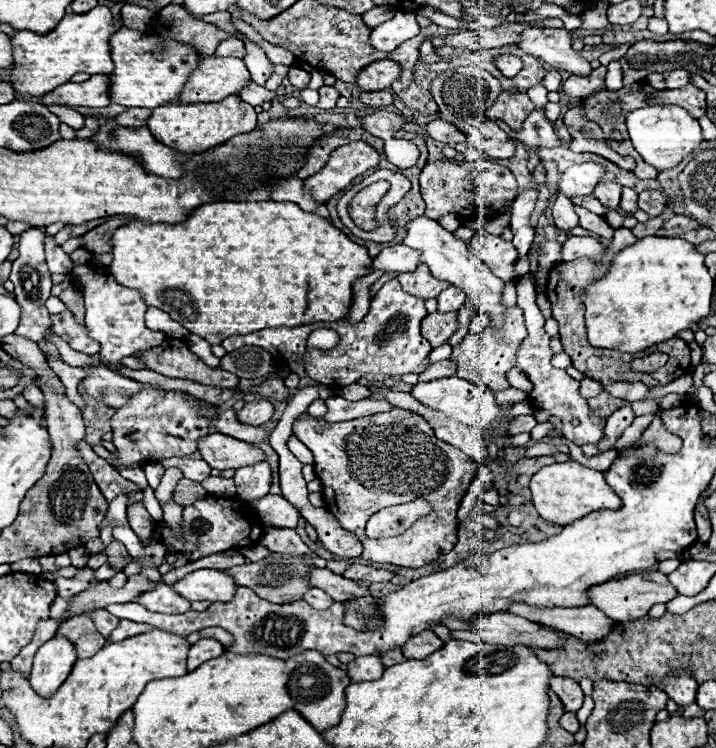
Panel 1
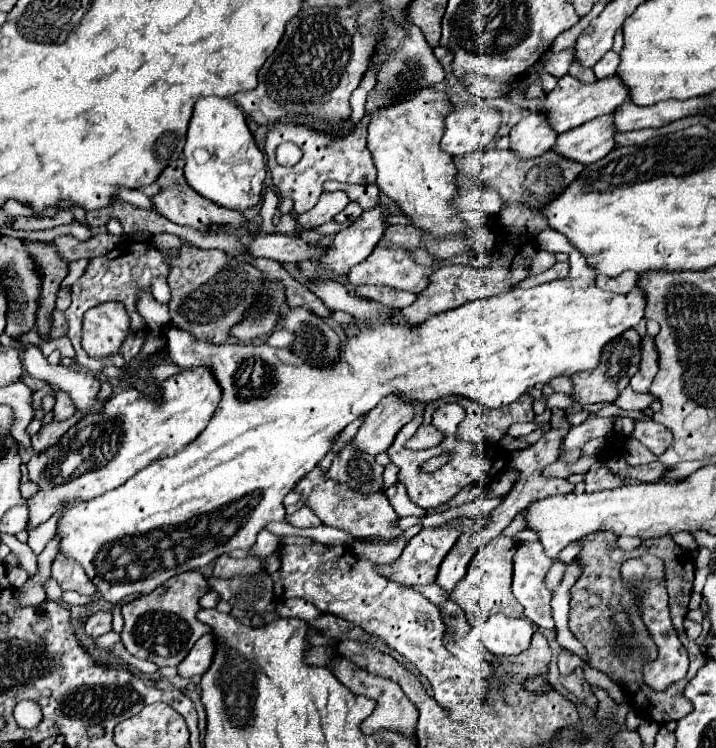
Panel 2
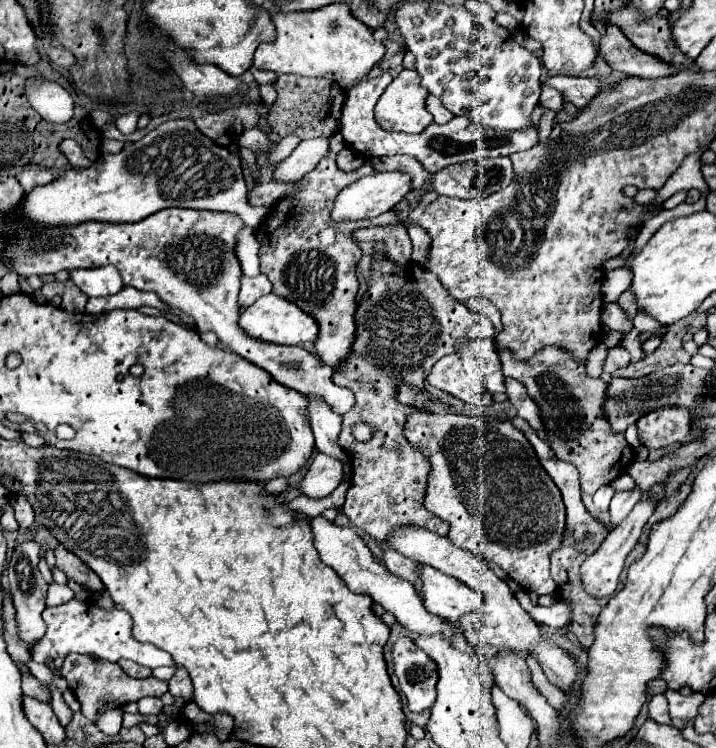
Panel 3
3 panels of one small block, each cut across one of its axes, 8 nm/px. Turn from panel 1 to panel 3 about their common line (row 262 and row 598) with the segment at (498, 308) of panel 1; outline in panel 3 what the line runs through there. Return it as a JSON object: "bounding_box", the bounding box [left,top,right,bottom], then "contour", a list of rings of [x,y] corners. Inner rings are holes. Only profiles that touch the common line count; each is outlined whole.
{"bounding_box":[420,566,484,622],"contour":[[[422,566],[420,578],[424,584],[422,598],[426,610],[450,622],[458,620],[464,614],[476,612],[484,604],[480,592],[466,588],[466,584],[446,576],[444,572],[438,572],[436,568]]]}

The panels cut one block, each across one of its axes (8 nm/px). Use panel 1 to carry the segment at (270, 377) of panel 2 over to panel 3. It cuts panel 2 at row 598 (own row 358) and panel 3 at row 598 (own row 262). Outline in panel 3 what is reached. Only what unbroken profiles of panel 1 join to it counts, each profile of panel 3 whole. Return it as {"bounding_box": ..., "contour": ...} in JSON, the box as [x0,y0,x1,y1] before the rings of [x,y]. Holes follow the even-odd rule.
{"bounding_box":[32,600,174,668],"contour":[[[70,600],[66,604],[46,608],[44,610],[44,622],[48,626],[44,638],[34,646],[32,660],[44,664],[46,658],[64,658],[72,652],[76,654],[92,654],[108,662],[118,662],[122,658],[128,658],[140,666],[146,668],[158,668],[158,666],[174,666],[172,656],[168,652],[152,646],[152,644],[142,644],[134,640],[132,636],[132,620],[130,614],[118,608],[104,610],[96,604],[96,600]]]}

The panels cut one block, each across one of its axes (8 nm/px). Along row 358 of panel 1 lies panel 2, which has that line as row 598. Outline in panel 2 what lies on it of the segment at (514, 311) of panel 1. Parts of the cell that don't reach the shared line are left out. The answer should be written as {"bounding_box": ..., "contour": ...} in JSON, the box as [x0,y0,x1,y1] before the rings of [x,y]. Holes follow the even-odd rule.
{"bounding_box":[450,536,522,626],"contour":[[[496,536],[484,548],[480,548],[474,554],[474,558],[468,562],[468,572],[458,582],[458,586],[454,588],[450,598],[466,612],[470,626],[484,624],[492,614],[504,614],[504,616],[510,616],[510,618],[522,616],[522,606],[518,604],[518,600],[514,600],[514,594],[510,592],[514,550],[516,550],[516,544],[514,544],[512,538]]]}

